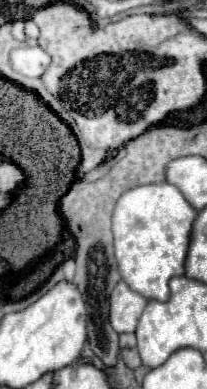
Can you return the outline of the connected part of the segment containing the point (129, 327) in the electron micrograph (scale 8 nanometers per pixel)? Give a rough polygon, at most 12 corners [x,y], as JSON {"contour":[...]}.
{"contour":[[125,281],[109,297],[117,333],[133,333],[147,305]]}

